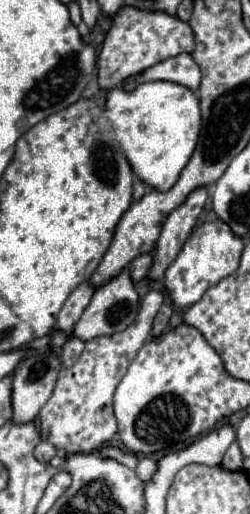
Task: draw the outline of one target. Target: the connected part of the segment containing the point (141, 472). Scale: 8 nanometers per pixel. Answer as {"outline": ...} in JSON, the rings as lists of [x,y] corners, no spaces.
{"outline":[[[143,458],[143,460],[139,460],[135,472],[137,472],[137,476],[139,476],[143,482],[147,482],[147,480],[153,476],[155,468],[157,468],[157,462],[155,462],[155,460],[151,460],[151,458]]]}

